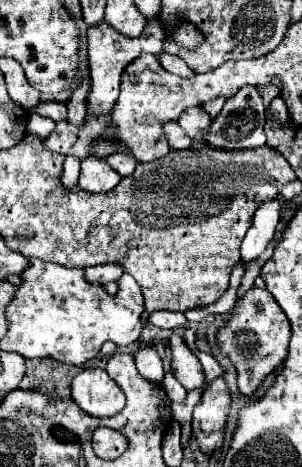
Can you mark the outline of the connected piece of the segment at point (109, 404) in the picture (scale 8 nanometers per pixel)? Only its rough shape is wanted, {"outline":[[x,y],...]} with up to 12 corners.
{"outline":[[87,367],[71,383],[91,417],[113,417],[125,393],[105,369]]}

